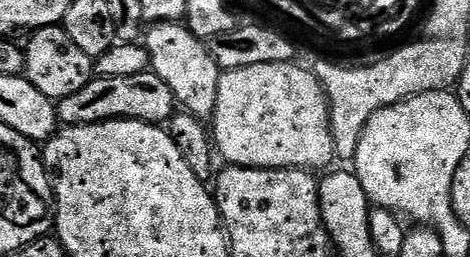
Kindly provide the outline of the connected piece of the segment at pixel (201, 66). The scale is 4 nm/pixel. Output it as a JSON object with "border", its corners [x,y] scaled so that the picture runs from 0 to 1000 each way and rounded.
{"border":[[[334,89],[319,113],[326,117],[306,132],[304,171],[317,202],[321,276],[364,339],[370,397],[391,436],[430,479],[443,475],[457,432],[457,385],[466,385],[466,307],[474,280],[453,241],[443,171],[385,89]]]}

